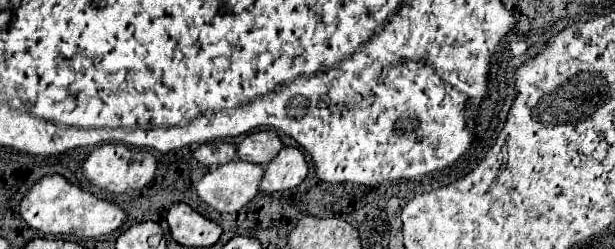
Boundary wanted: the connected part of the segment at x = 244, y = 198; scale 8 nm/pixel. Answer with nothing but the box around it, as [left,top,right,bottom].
[196,161,264,213]

